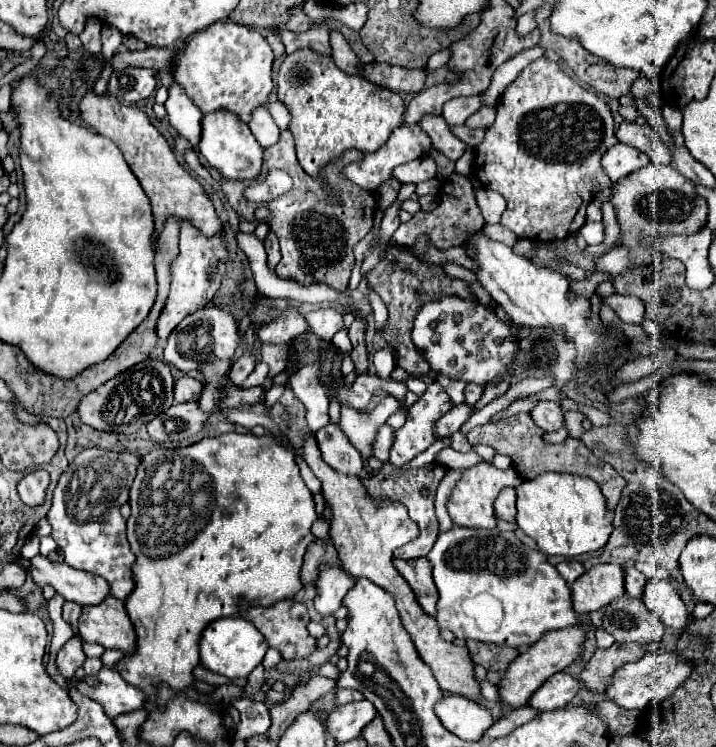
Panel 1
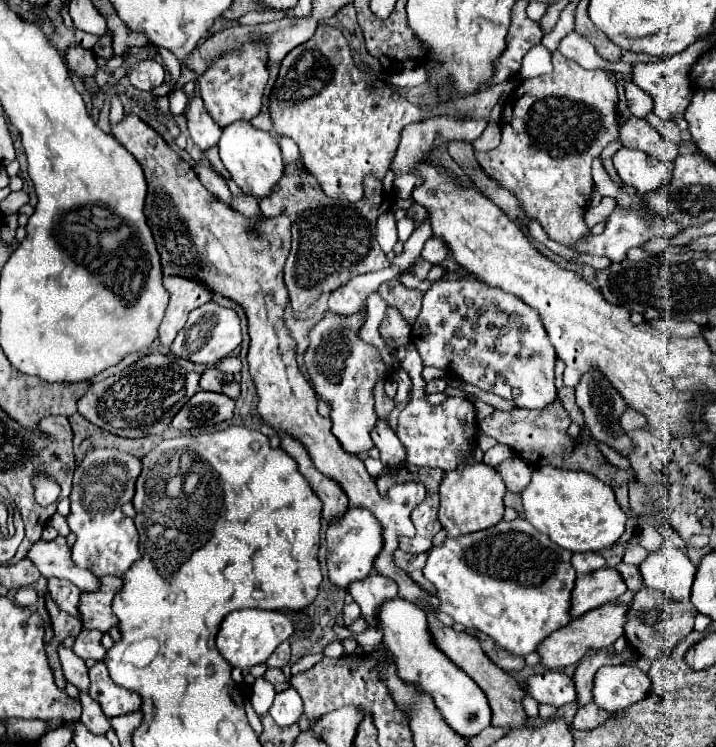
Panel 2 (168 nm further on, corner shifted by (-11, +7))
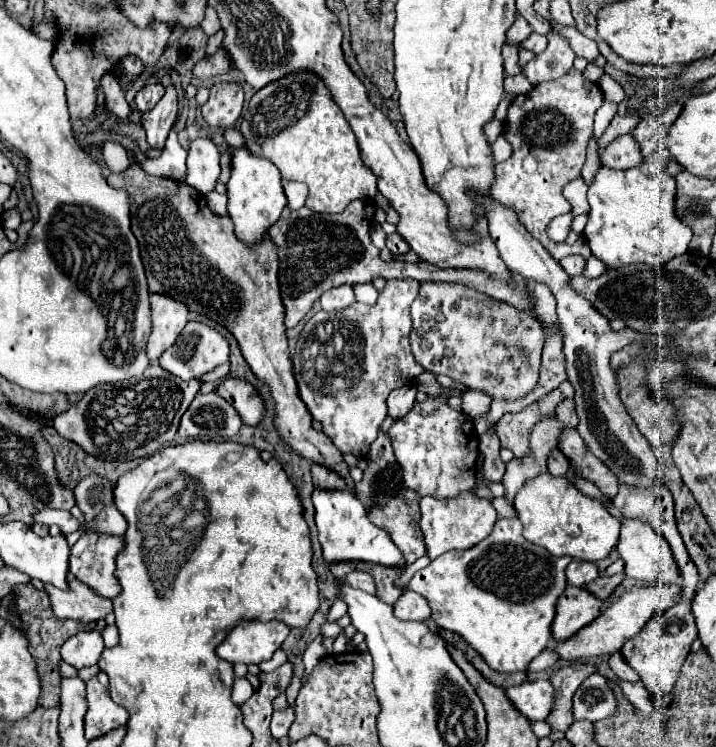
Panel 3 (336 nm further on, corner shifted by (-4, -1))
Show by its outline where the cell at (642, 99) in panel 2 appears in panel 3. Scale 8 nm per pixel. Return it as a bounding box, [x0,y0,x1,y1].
[585,115,691,269]

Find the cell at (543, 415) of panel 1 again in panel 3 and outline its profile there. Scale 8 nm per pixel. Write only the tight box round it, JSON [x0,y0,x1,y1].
[411,283,545,401]

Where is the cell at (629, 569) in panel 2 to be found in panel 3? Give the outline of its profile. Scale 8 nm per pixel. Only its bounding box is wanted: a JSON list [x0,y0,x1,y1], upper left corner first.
[585,573,625,599]

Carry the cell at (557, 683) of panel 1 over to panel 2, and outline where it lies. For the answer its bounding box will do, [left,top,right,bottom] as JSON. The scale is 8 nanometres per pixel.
[526,671,576,707]

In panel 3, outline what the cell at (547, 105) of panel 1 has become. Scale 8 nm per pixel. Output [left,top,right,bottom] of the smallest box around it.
[491,69,601,261]

